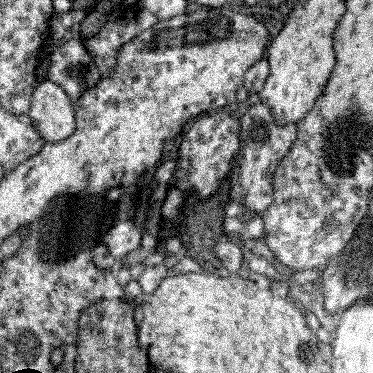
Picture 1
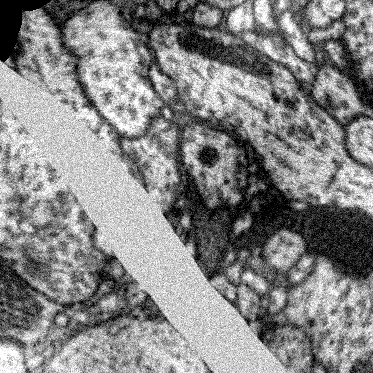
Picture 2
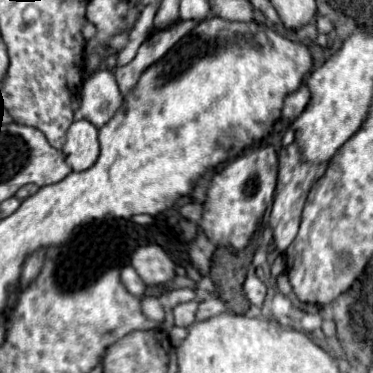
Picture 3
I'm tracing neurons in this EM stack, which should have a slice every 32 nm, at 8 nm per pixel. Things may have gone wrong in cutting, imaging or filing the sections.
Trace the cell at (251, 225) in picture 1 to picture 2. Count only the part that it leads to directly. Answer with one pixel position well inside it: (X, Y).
(114, 269)

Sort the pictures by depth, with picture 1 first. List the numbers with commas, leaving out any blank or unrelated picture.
1, 2, 3

